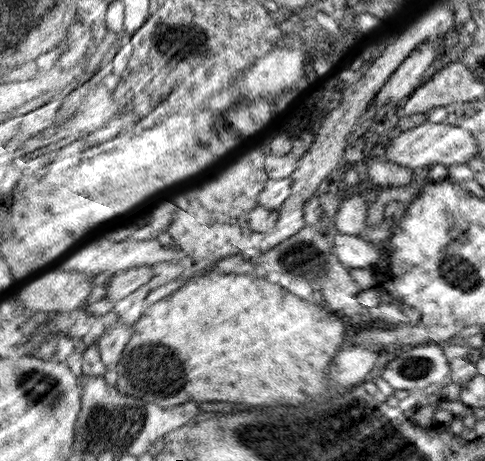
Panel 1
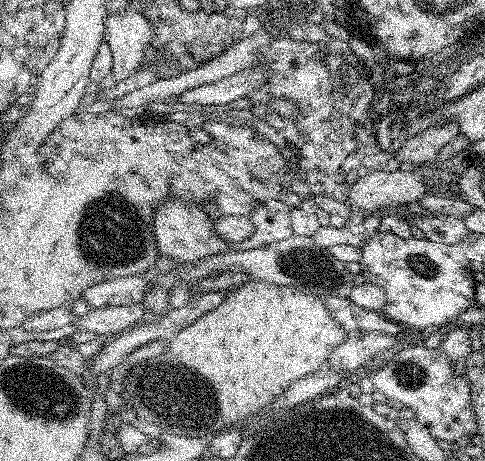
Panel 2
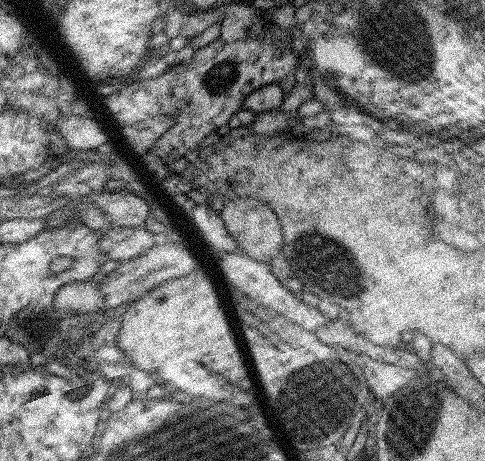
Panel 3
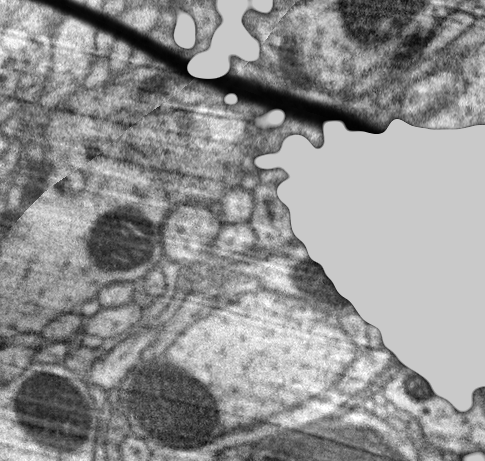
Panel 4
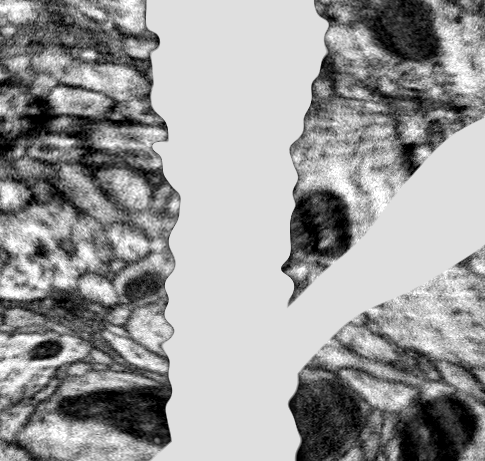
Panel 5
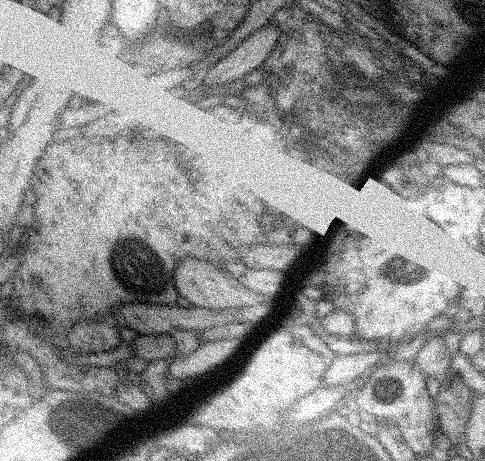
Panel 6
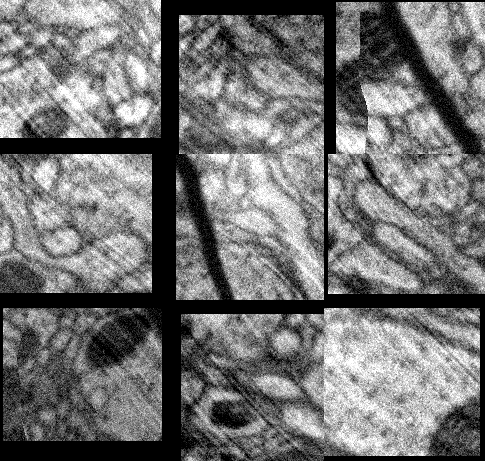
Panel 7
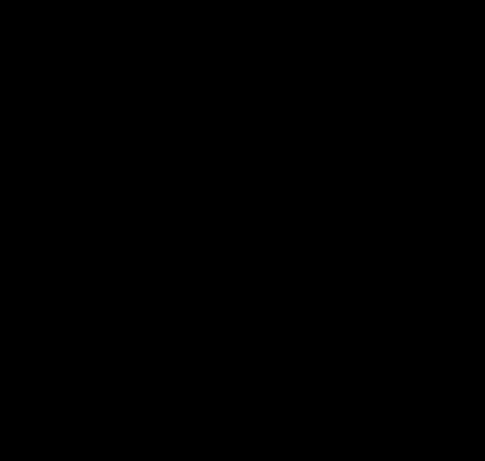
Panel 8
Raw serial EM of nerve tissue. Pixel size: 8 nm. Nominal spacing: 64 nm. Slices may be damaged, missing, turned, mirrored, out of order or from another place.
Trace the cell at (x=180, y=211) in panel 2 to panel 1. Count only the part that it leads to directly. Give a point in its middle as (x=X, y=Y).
(x=219, y=336)

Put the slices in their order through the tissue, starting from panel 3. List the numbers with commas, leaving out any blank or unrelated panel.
3, 5, 4, 2, 6, 7, 1

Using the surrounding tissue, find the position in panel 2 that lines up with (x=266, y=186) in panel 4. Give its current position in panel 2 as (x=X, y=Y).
(x=301, y=204)

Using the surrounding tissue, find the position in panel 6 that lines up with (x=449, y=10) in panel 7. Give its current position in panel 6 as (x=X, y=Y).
(x=37, y=195)

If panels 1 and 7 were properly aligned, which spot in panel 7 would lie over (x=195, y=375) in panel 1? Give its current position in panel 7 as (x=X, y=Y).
(x=423, y=443)

